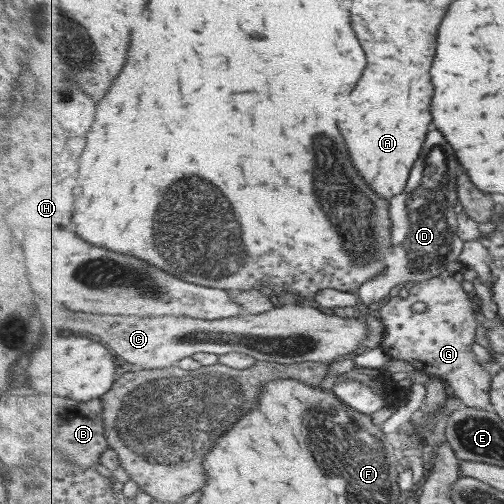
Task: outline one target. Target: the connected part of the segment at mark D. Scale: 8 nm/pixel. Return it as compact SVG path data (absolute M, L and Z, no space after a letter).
M439 130L429 132L429 140L425 142L425 148L421 152L421 160L417 160L413 172L409 175L409 180L405 191L391 197L391 219L393 219L393 254L384 262L384 269L379 272L377 278L365 282L360 286L357 294L360 300L368 307L373 304L381 304L385 298L389 298L391 290L397 284L406 284L409 280L429 280L439 275L447 269L451 263L459 260L459 255L464 250L464 240L459 236L458 213L455 212L457 202L460 202L457 192L457 156L451 146L447 146L447 140L441 136Z

